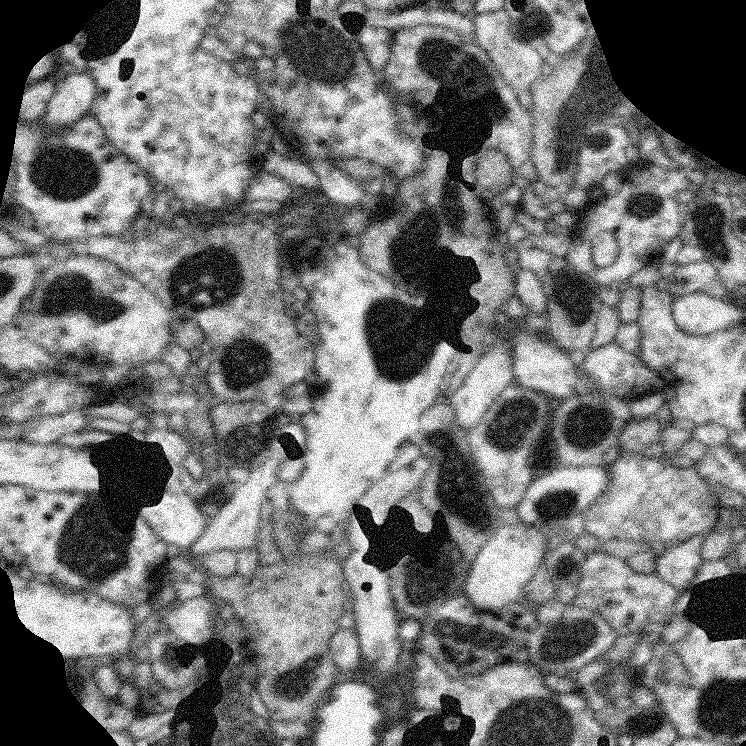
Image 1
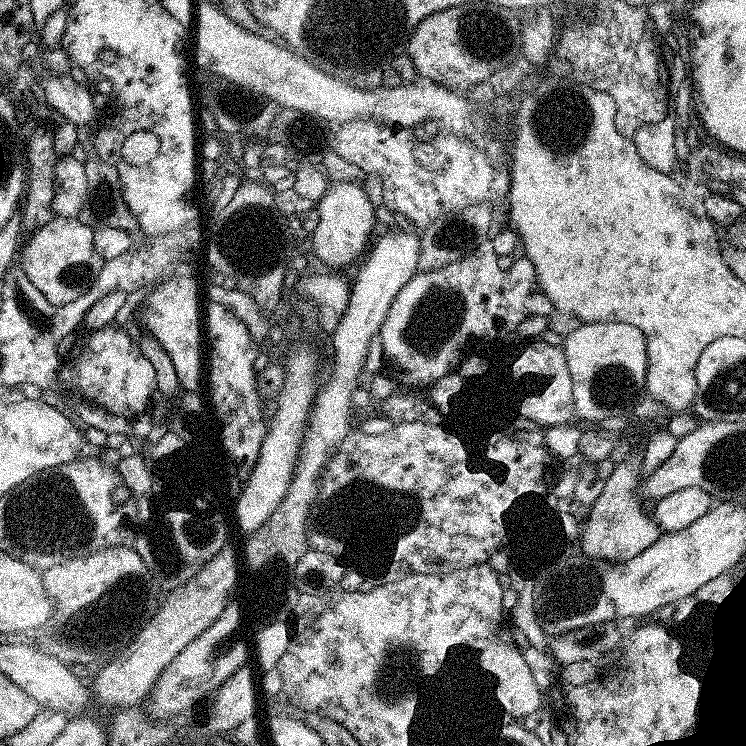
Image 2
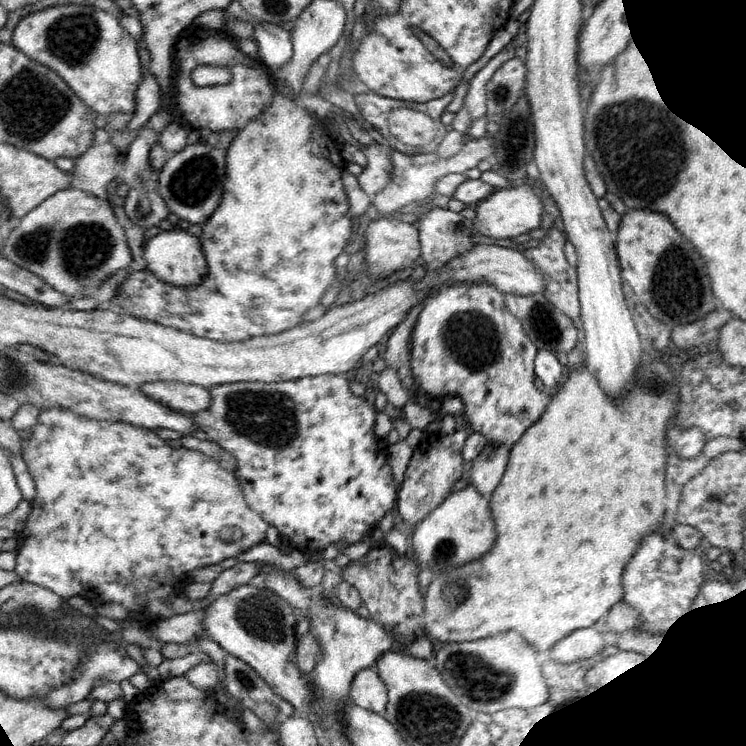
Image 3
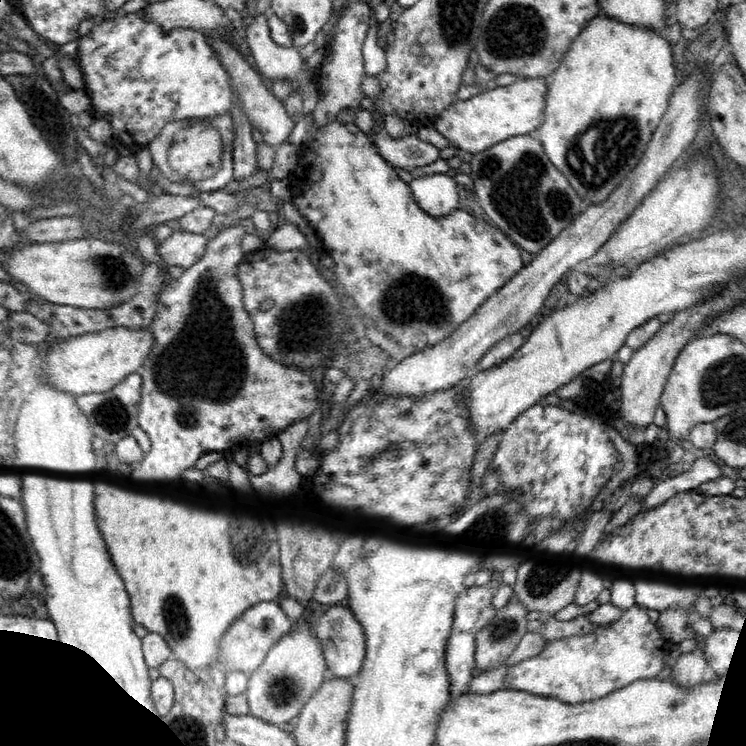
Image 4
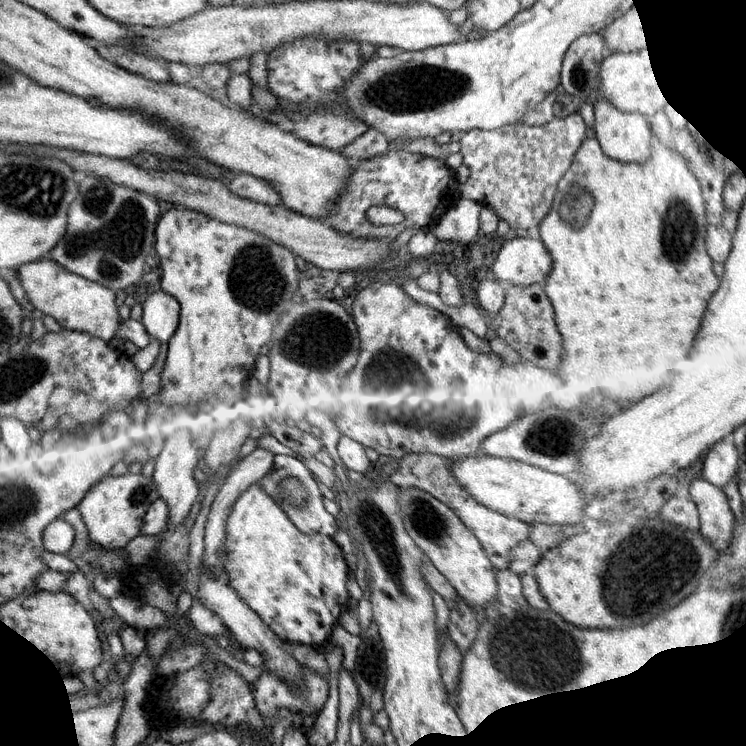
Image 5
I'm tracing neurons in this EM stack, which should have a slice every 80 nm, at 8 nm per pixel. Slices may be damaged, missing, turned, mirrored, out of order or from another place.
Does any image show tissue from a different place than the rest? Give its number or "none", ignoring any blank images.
1

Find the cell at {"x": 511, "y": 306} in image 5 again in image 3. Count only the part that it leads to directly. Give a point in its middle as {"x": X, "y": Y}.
{"x": 486, "y": 470}

